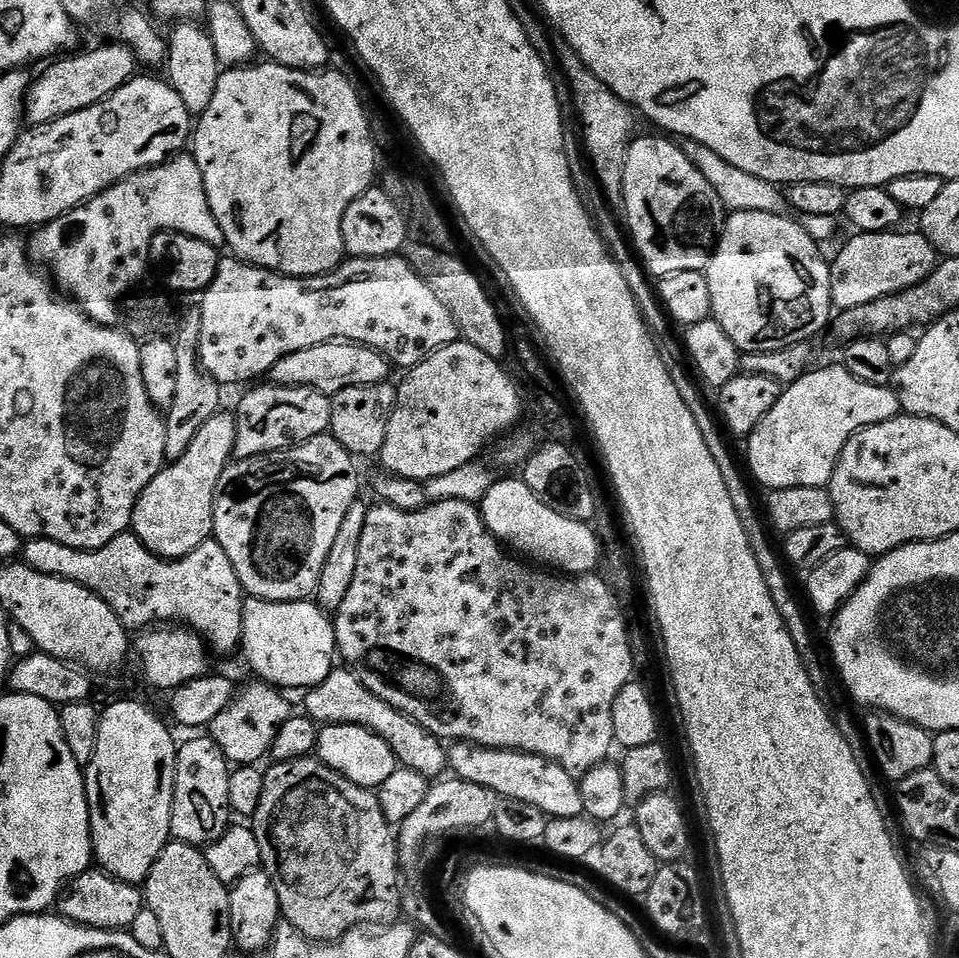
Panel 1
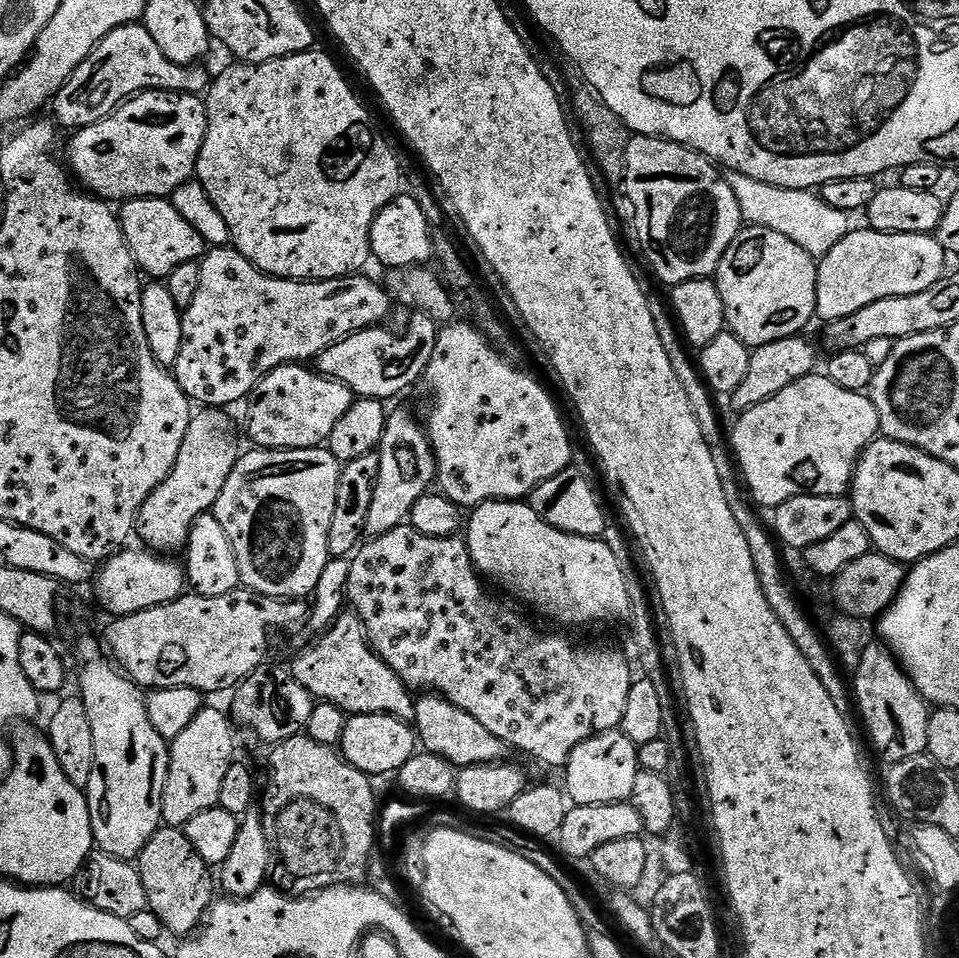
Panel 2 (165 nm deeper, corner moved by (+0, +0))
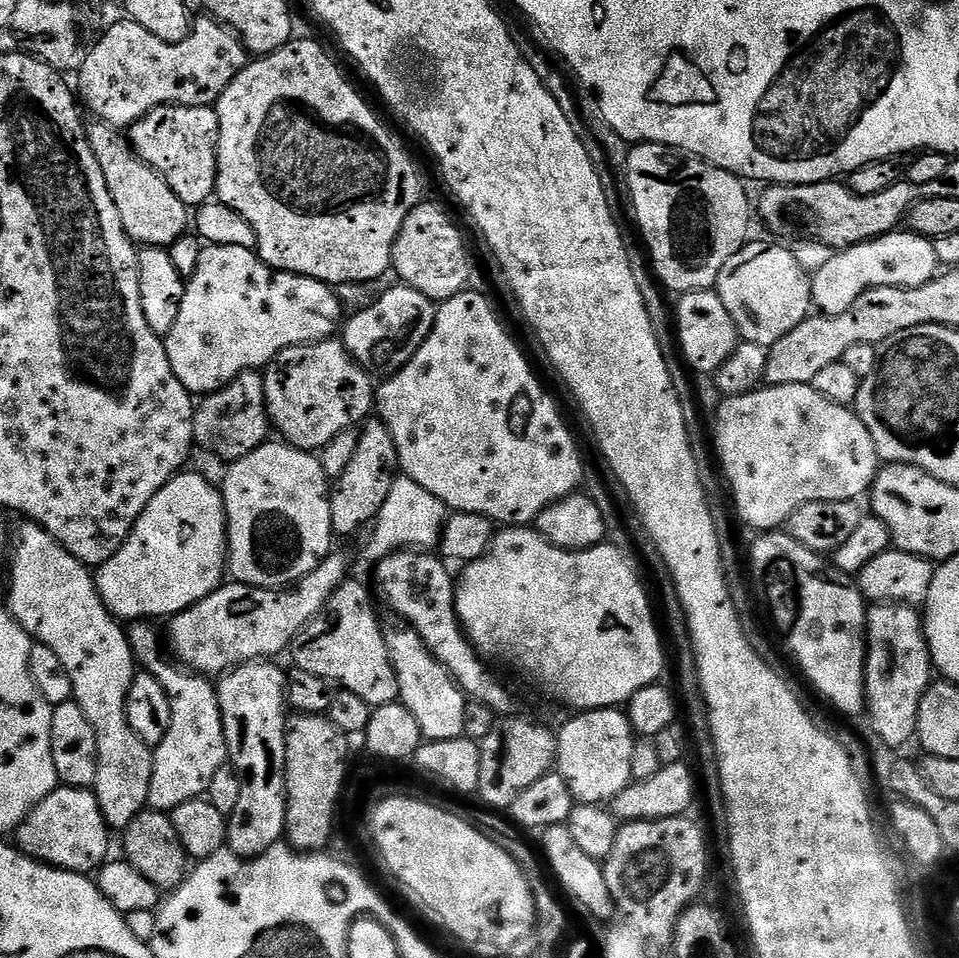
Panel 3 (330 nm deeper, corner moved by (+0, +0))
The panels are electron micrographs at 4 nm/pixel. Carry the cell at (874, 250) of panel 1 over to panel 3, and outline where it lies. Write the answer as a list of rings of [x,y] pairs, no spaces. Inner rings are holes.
[[[893,230],[882,236],[852,244],[846,249],[833,253],[827,260],[826,265],[820,267],[811,277],[813,305],[823,315],[833,316],[848,310],[866,289],[880,288],[882,285],[916,288],[919,285],[924,285],[926,281],[935,279],[940,266],[935,241],[911,230],[900,231]]]

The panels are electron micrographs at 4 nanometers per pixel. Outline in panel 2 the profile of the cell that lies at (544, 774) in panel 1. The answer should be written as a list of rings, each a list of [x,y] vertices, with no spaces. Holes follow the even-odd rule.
[[[424,694],[416,700],[416,718],[414,727],[418,737],[418,744],[421,749],[438,758],[446,758],[457,769],[469,768],[475,764],[494,764],[505,759],[506,745],[478,718],[470,718],[466,710],[454,706],[449,700],[439,694]]]

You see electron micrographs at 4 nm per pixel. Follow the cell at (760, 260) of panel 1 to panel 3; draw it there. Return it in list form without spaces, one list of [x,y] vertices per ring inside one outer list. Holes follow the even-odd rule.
[[[754,240],[745,243],[729,258],[726,266],[722,266],[714,290],[722,298],[726,310],[730,310],[737,333],[744,340],[770,346],[778,342],[778,338],[790,334],[790,330],[813,311],[812,282],[791,247]]]

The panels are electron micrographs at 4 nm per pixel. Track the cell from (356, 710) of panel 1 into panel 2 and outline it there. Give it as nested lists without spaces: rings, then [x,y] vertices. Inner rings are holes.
[[[344,610],[336,620],[324,631],[321,631],[315,638],[316,644],[312,644],[293,664],[290,664],[290,671],[306,690],[317,701],[327,702],[338,706],[343,712],[354,716],[362,714],[386,714],[399,720],[409,722],[415,721],[416,718],[416,700],[414,699],[413,689],[386,666],[386,662],[380,655],[373,650],[372,645],[368,643],[368,635],[364,629],[364,623],[358,618],[358,614],[351,610]]]

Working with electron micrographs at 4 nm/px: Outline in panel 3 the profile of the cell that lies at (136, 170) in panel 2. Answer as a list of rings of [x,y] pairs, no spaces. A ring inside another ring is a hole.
[[[161,104],[130,128],[130,144],[137,154],[168,179],[178,198],[189,206],[207,204],[216,191],[218,118],[215,107]]]

